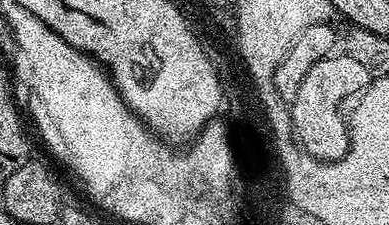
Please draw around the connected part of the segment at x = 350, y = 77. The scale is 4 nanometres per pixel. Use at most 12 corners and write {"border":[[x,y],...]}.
{"border":[[344,53],[313,65],[289,105],[296,142],[321,162],[346,155],[341,103],[371,82]]}

